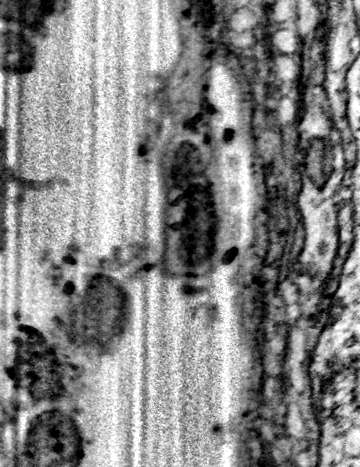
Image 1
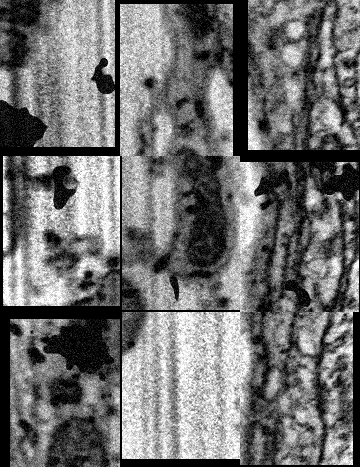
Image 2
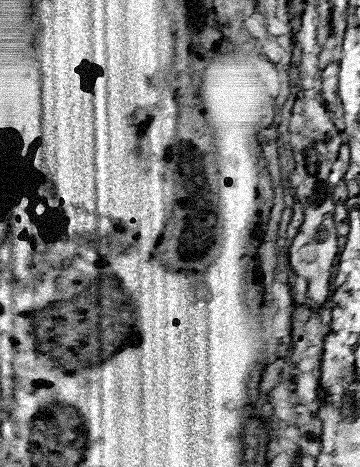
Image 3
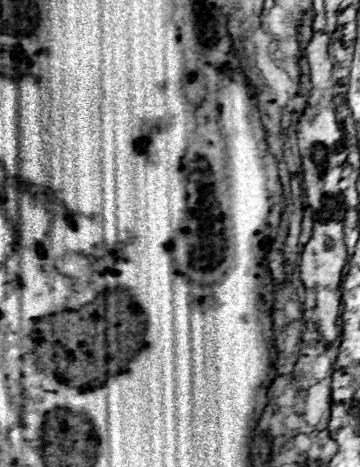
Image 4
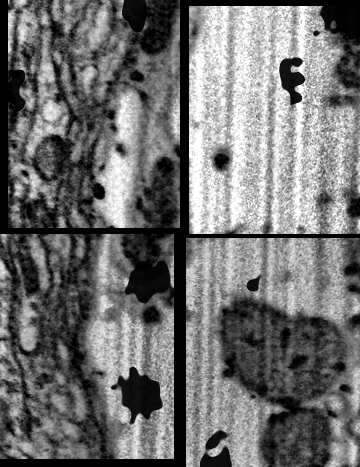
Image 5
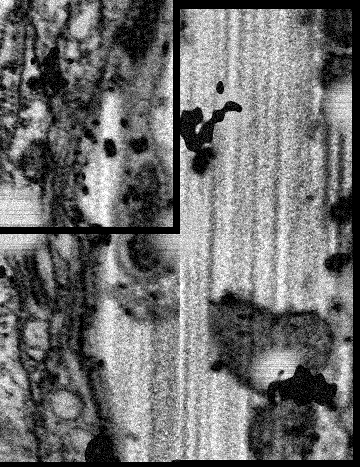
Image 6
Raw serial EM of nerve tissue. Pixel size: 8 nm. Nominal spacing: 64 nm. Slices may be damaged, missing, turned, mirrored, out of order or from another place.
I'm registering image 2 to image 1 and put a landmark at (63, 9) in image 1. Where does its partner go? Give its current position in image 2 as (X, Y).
(58, 2)

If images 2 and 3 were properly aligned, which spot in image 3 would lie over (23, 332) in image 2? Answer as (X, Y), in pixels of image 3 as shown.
(4, 316)

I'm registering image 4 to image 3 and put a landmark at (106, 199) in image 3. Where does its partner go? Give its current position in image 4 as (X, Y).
(116, 207)

